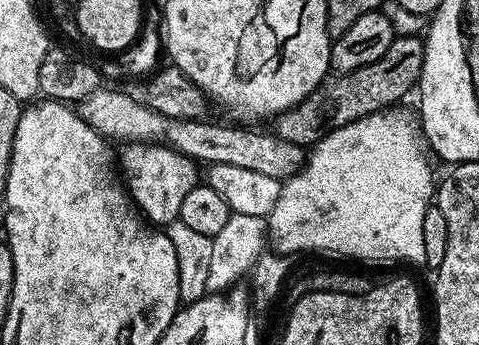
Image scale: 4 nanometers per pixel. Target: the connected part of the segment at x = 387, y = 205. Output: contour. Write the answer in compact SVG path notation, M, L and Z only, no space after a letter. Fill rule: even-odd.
M389 108L346 124L311 147L304 168L283 183L278 204L267 219L232 213L225 227L213 238L191 230L179 219L172 222L166 228L166 233L175 250L179 301L184 304L196 302L207 293L223 293L233 287L243 273L245 275L251 271L265 251L267 234L272 241L271 249L285 256L293 256L299 250L329 250L332 254L365 258L368 262L376 262L379 258L397 258L400 262L423 264L426 260L426 244L422 240L422 220L434 202L434 181L417 119L400 109Z

